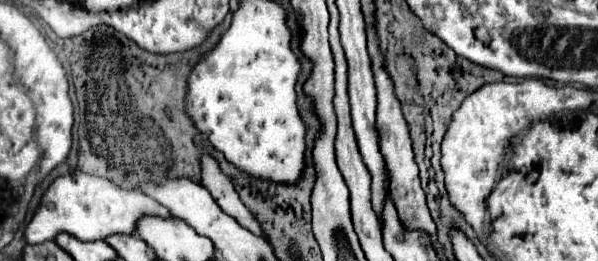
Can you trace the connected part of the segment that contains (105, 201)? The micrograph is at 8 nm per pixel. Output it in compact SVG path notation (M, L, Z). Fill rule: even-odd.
M75 169L73 173L59 175L47 187L23 235L25 241L31 245L43 243L45 239L55 239L55 233L59 231L75 235L79 241L97 241L105 239L111 233L135 235L135 221L141 217L141 213L169 213L169 211L163 209L163 205L159 205L155 199L139 191L121 189L107 177L89 175L83 173L81 169Z

